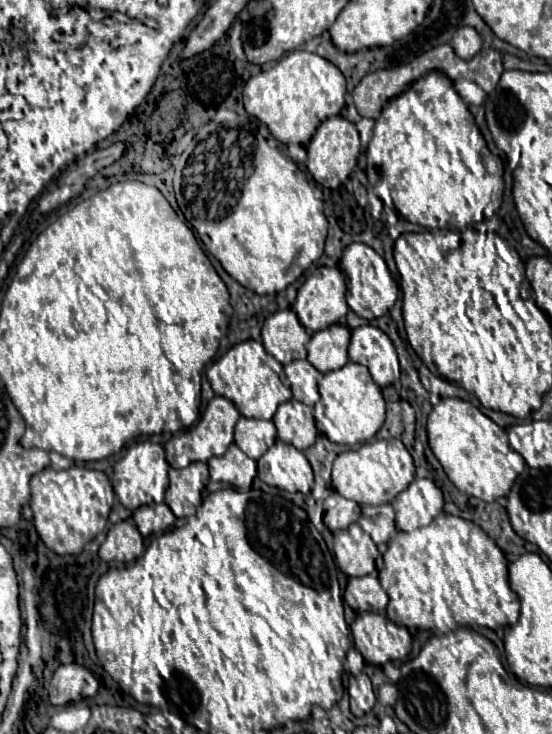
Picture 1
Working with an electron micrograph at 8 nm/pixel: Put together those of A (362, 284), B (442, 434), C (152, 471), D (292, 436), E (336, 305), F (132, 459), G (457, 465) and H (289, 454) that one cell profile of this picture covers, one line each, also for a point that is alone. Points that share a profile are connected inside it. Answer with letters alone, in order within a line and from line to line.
A
B G
C F
D
E
H

